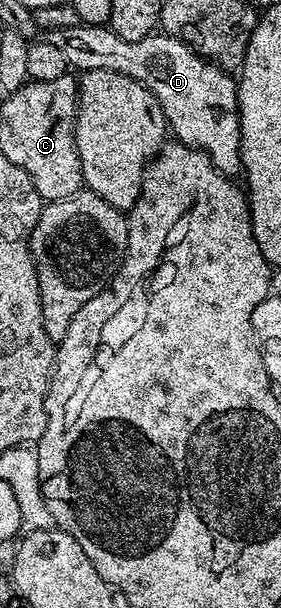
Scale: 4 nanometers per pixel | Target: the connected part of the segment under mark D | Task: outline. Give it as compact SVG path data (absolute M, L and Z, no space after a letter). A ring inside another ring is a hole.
M79 24L72 28L47 30L44 34L44 41L54 45L64 56L67 67L73 68L75 71L111 70L117 74L127 74L132 80L136 80L144 88L148 88L148 92L152 92L152 96L156 96L169 129L179 141L194 150L203 150L221 174L234 176L241 171L238 83L221 66L216 66L214 63L206 61L205 58L201 58L188 44L184 44L178 38L165 32L149 34L144 36L144 40L120 40L120 36L116 36L116 32L112 32L109 25L87 26L85 24Z

